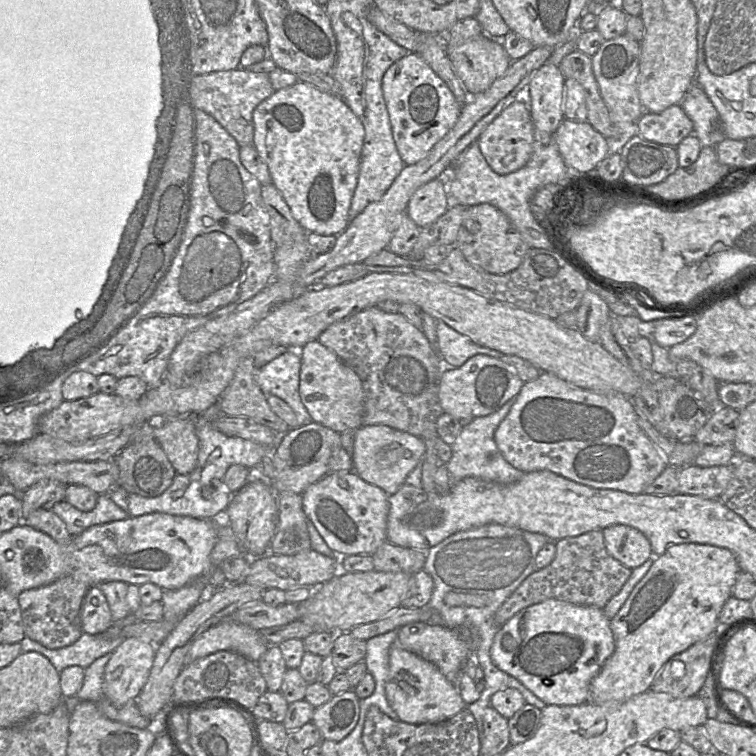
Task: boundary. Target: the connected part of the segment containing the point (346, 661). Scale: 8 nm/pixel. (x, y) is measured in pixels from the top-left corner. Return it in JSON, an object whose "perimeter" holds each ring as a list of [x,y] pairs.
{"perimeter":[[[350,632],[335,635],[332,659],[338,671],[345,672],[358,662],[364,661],[366,641],[357,639]]]}

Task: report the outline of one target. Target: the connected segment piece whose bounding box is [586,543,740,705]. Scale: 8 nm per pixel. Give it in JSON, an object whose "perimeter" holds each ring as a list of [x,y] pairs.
{"perimeter":[[[697,543],[669,547],[610,620],[615,649],[591,680],[586,703],[622,702],[649,690],[672,657],[717,632],[719,614],[732,596],[739,571],[734,554],[726,548]]]}

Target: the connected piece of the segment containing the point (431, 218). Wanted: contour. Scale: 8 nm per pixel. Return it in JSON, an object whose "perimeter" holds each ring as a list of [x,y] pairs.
{"perimeter":[[[441,178],[433,179],[418,188],[410,198],[406,213],[423,228],[435,222],[448,209],[449,195]]]}

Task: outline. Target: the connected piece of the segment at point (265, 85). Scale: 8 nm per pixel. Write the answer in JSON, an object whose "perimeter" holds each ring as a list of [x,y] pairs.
{"perimeter":[[[240,67],[197,75],[191,85],[193,104],[217,120],[239,146],[253,145],[253,111],[274,91],[269,73],[252,72]]]}

